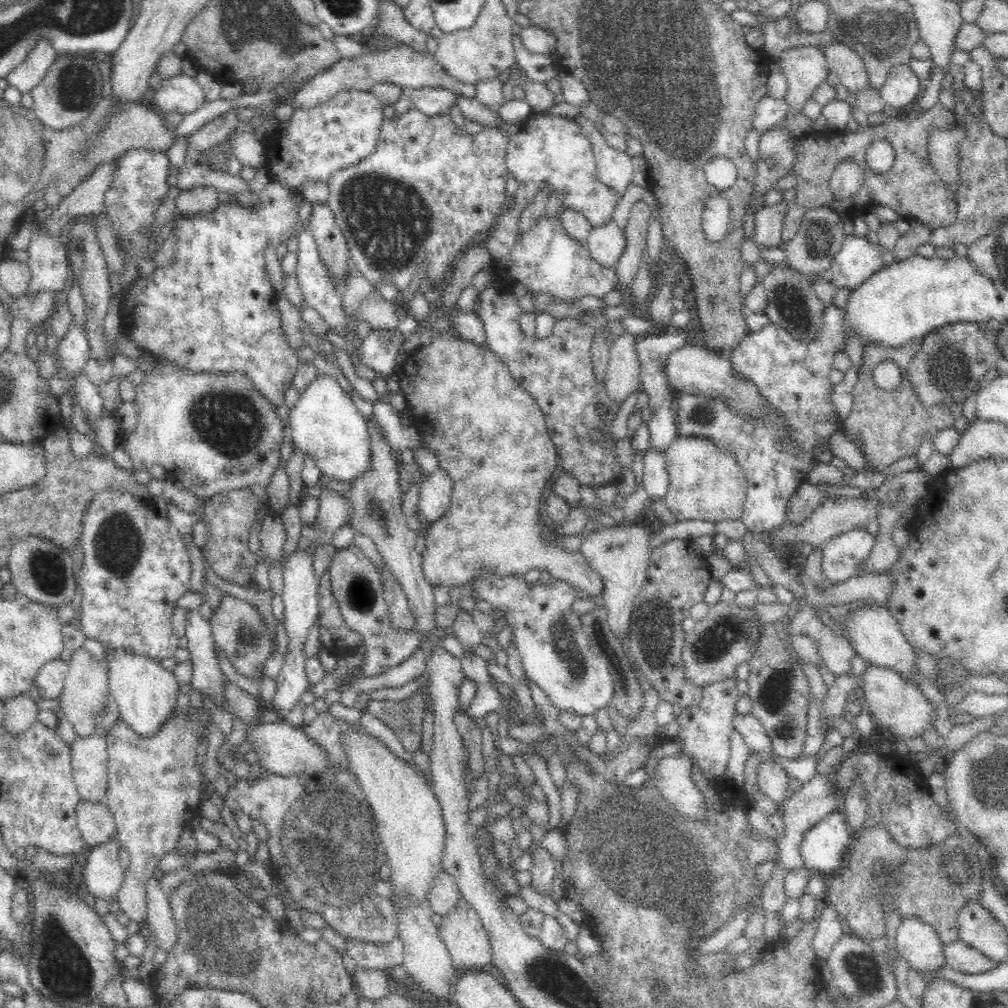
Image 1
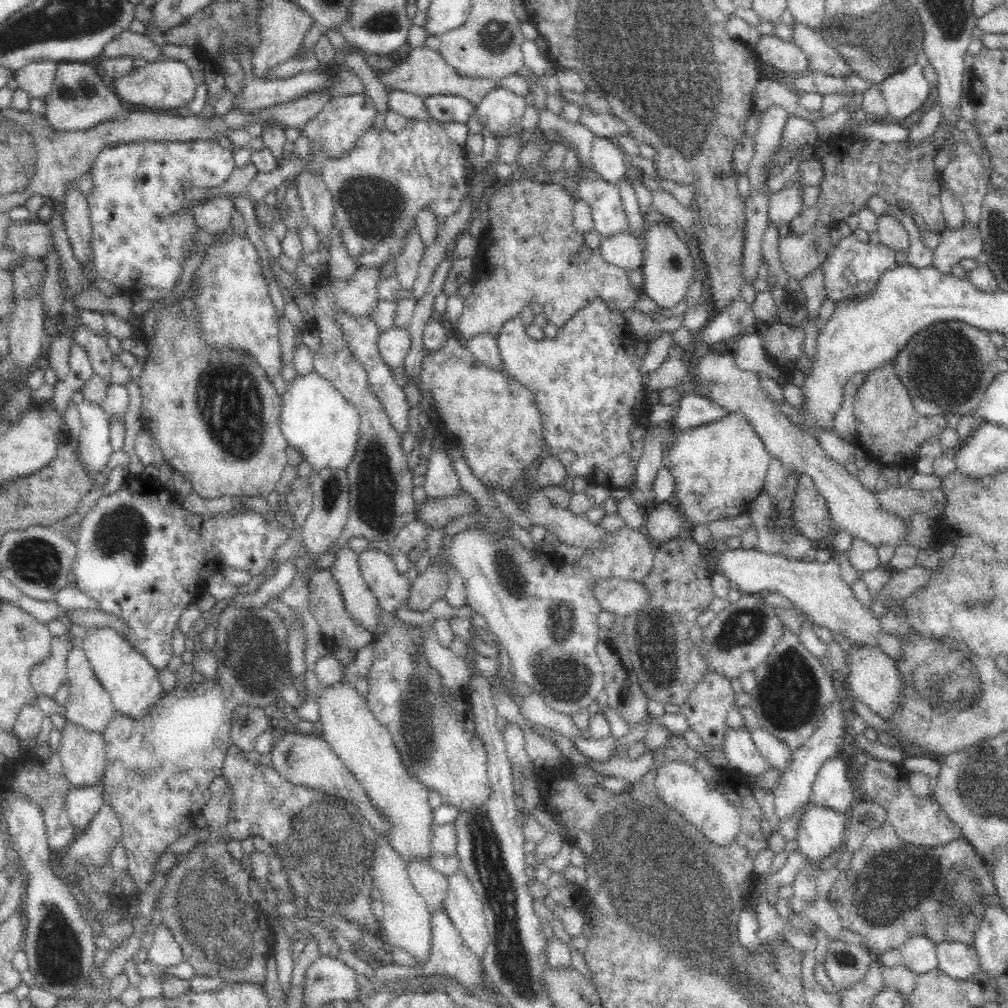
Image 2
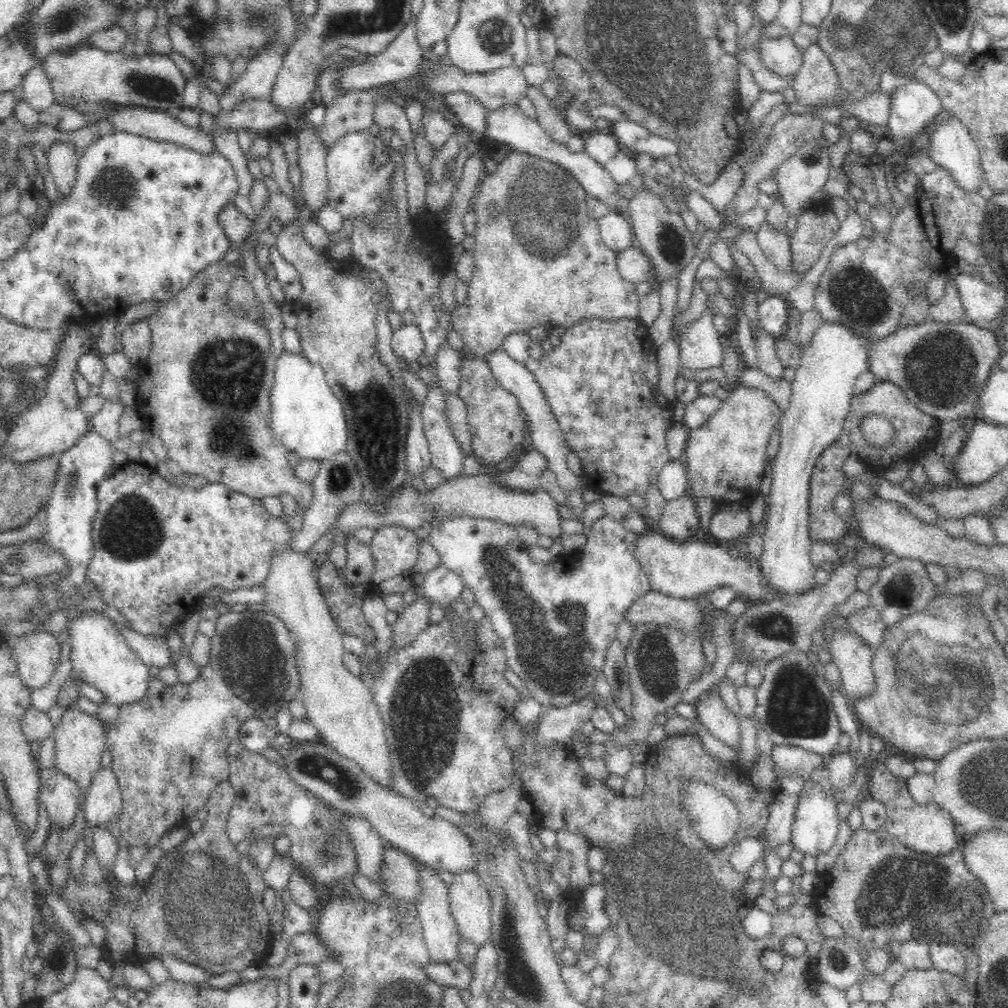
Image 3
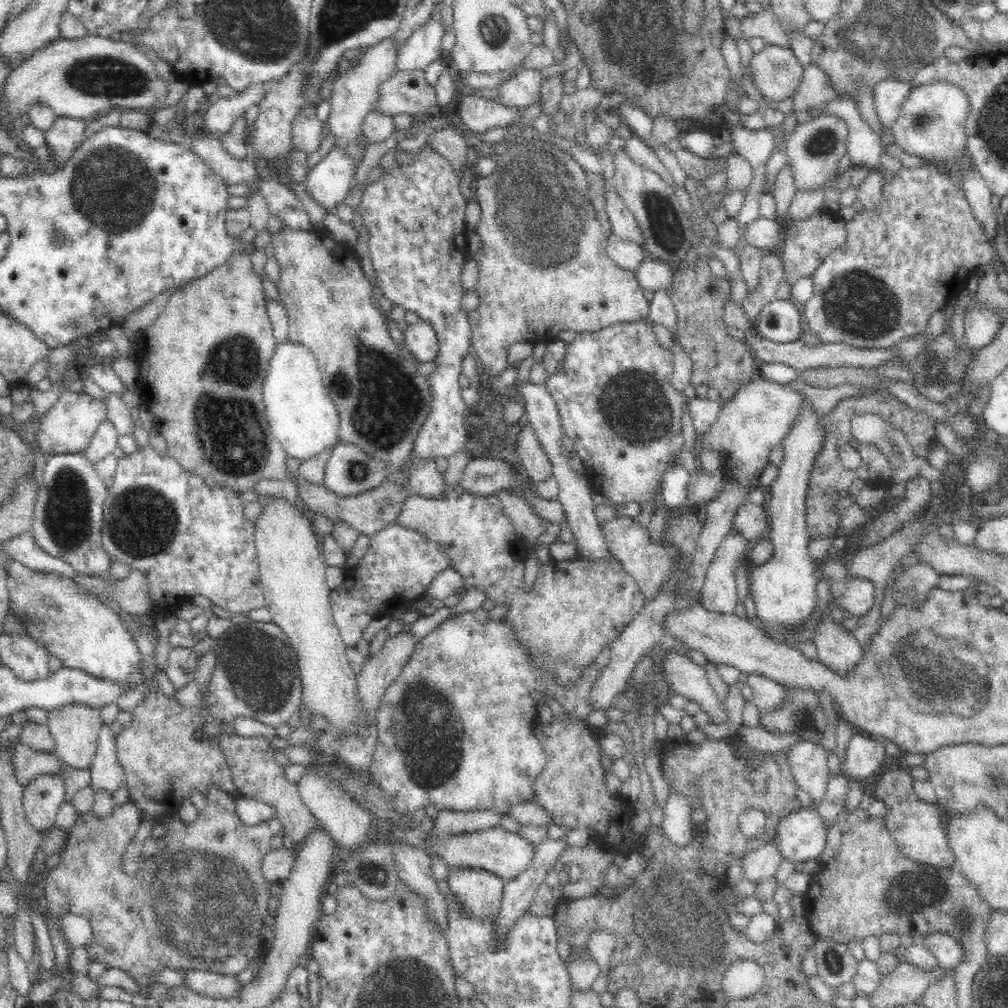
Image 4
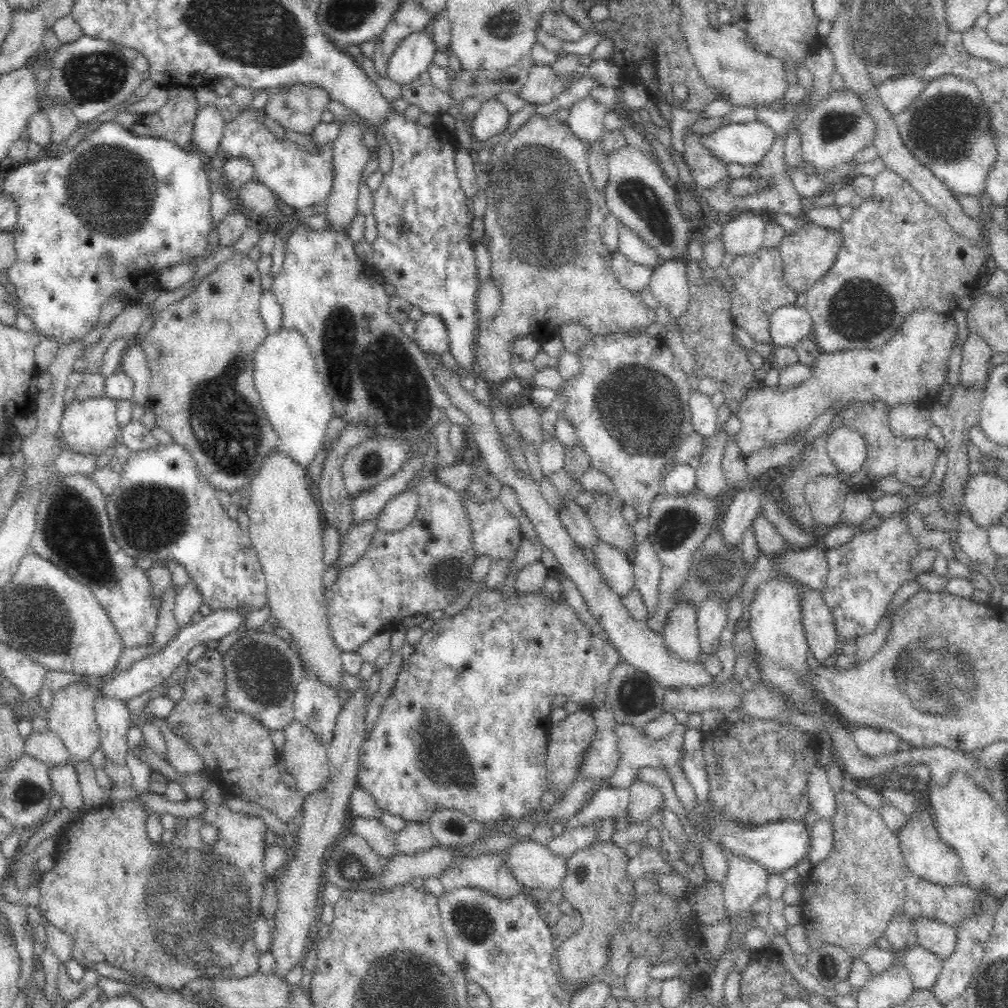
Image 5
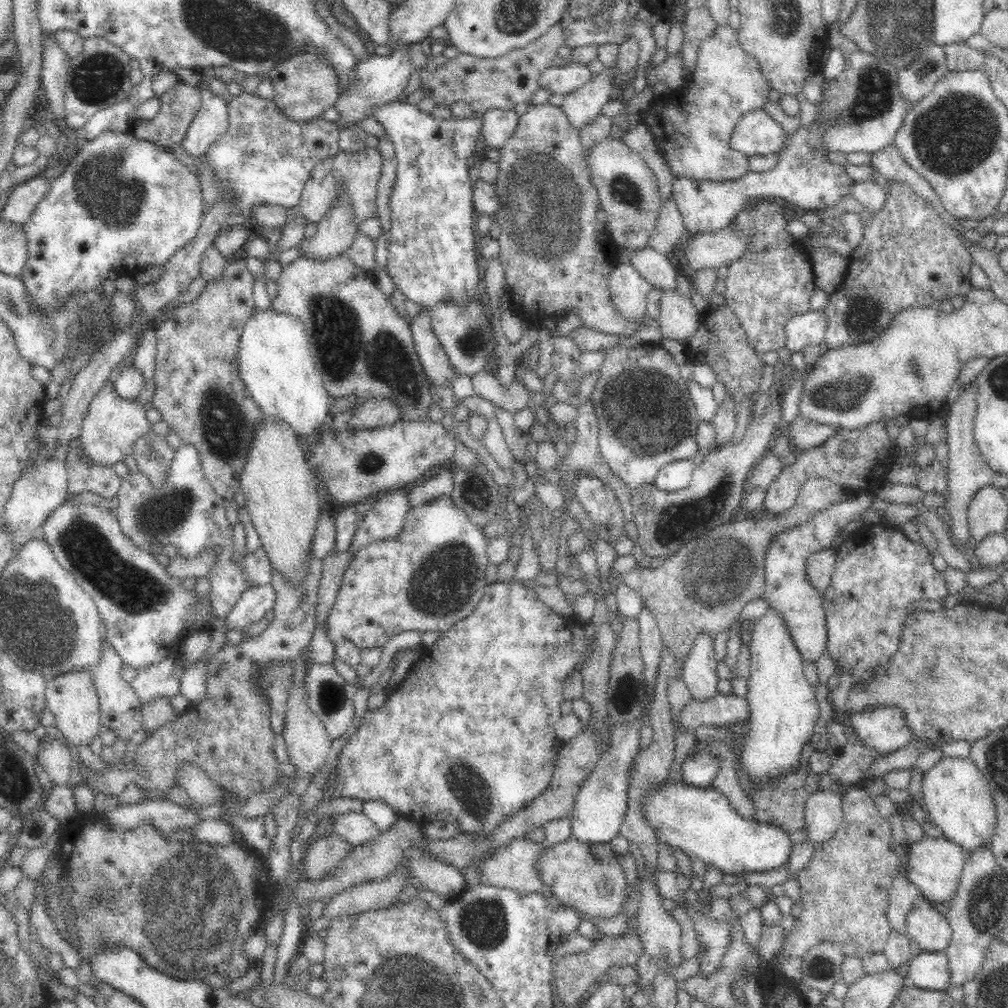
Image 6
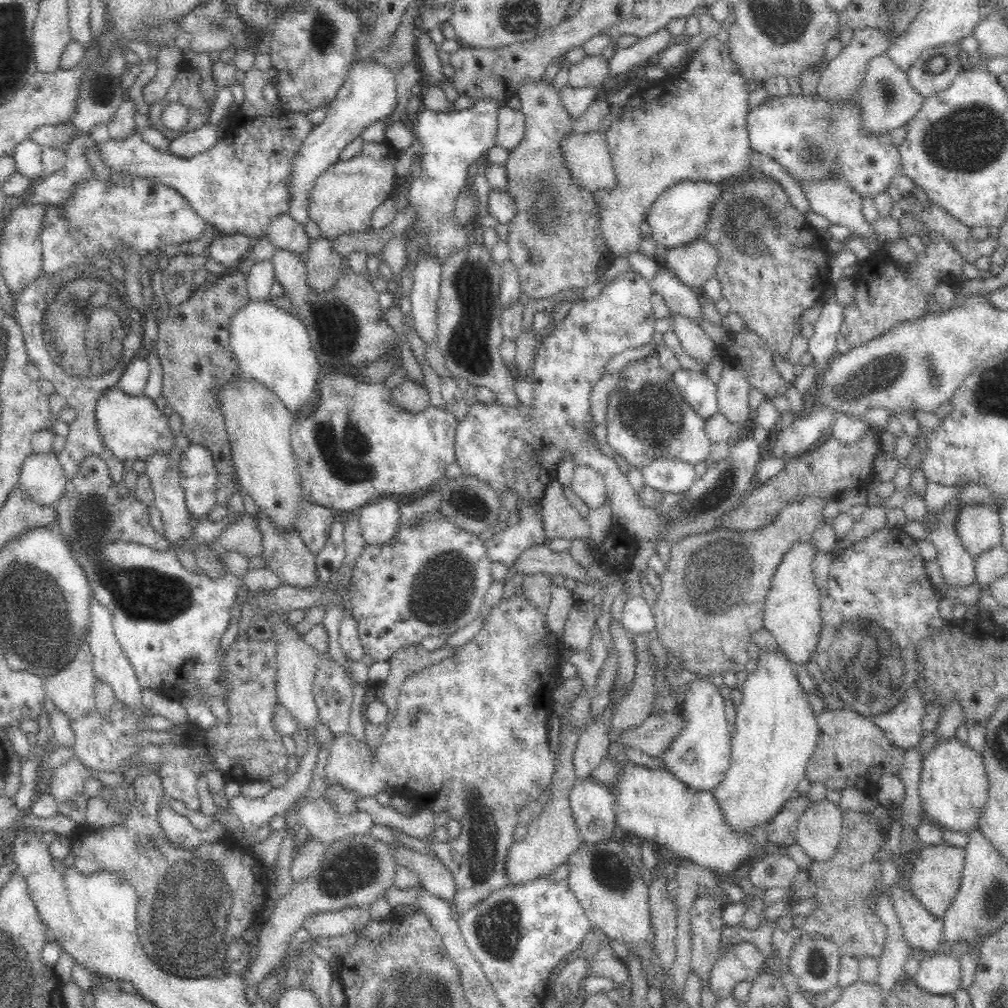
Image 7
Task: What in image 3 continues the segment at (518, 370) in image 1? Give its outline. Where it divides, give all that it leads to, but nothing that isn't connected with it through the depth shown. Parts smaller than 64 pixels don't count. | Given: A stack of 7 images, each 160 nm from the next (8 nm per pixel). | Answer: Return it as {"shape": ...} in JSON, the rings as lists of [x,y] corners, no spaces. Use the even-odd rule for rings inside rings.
{"shape":[[[637,318],[620,319],[610,322],[586,319],[566,329],[563,335],[564,338],[562,338],[560,344],[556,346],[556,348],[553,348],[548,356],[544,356],[540,362],[537,362],[534,358],[530,358],[529,356],[530,338],[526,333],[508,336],[504,342],[503,350],[511,360],[514,360],[517,364],[524,365],[535,376],[536,382],[542,387],[543,393],[546,395],[559,427],[566,437],[567,448],[578,452],[578,456],[580,456],[582,463],[581,469],[583,470],[583,476],[587,483],[587,489],[599,492],[603,495],[612,495],[624,499],[628,499],[628,497],[633,494],[639,495],[645,499],[646,496],[648,496],[648,490],[650,490],[652,486],[657,486],[656,482],[662,467],[672,460],[666,443],[666,433],[675,422],[673,414],[674,403],[668,400],[666,396],[662,394],[662,391],[659,390],[657,350],[654,349],[654,344],[651,342],[649,329]]]}

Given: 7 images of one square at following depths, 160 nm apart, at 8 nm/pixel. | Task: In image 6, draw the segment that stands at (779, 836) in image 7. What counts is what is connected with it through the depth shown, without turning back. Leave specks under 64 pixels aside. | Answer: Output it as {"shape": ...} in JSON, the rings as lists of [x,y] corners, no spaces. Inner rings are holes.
{"shape":[[[808,744],[808,746],[804,748],[804,754],[802,754],[800,766],[796,768],[792,774],[786,775],[777,783],[768,783],[759,789],[754,789],[754,787],[750,785],[750,781],[744,777],[743,773],[737,772],[737,777],[741,787],[754,801],[757,823],[760,825],[766,824],[776,826],[784,830],[788,835],[792,835],[797,830],[803,830],[804,808],[807,798],[816,791],[818,787],[819,776],[812,772],[807,774],[807,771],[805,770],[806,766],[809,764],[809,759],[814,752],[815,748],[812,744]]]}

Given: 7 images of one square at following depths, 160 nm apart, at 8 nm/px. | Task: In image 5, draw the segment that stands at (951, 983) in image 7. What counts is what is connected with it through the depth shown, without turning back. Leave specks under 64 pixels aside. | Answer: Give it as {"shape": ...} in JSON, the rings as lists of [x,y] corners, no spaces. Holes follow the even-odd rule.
{"shape":[[[916,944],[906,948],[902,965],[910,974],[914,990],[931,989],[942,974],[943,959]]]}

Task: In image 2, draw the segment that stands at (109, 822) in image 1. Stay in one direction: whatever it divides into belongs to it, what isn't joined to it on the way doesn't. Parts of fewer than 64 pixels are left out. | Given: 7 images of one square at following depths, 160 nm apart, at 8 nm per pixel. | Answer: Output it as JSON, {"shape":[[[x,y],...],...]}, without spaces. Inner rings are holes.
{"shape":[[[103,779],[94,784],[78,786],[70,784],[64,794],[64,811],[72,827],[80,833],[84,831],[100,808],[104,796]]]}

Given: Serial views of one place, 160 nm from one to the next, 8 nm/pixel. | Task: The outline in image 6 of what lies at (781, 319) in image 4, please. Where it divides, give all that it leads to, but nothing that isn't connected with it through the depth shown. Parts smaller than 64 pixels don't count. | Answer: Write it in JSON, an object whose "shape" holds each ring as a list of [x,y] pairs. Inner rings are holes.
{"shape":[[[812,310],[806,314],[793,316],[785,328],[788,336],[786,348],[792,353],[810,347],[822,352],[825,350],[826,330],[828,330],[828,319],[822,310]]]}

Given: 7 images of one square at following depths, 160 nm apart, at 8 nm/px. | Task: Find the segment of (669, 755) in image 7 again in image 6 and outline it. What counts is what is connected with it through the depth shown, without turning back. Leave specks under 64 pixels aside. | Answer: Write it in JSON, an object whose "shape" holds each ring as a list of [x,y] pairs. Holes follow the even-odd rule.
{"shape":[[[698,635],[693,651],[681,672],[692,702],[710,702],[720,694],[713,642],[708,635]],[[696,740],[689,755],[680,766],[678,780],[682,780],[686,785],[710,788],[715,776],[720,774],[720,770],[722,770],[722,757],[710,751],[708,742]]]}

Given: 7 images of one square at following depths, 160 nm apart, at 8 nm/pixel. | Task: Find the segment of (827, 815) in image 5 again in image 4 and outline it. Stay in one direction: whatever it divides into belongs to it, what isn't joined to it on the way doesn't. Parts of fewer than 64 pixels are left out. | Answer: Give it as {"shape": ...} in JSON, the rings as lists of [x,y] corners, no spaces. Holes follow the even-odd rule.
{"shape":[[[802,741],[790,747],[790,767],[795,784],[808,792],[816,804],[826,796],[827,784],[832,778],[827,763],[826,750],[816,742]]]}

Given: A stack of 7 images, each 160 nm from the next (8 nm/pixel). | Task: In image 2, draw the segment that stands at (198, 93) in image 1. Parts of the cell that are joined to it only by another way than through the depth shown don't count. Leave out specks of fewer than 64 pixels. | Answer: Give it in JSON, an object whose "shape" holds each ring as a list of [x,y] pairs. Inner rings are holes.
{"shape":[[[165,58],[154,62],[148,60],[144,66],[131,68],[127,74],[120,77],[106,77],[101,69],[99,72],[122,102],[144,106],[156,112],[187,106],[188,102],[194,98],[196,90],[188,66],[175,59]]]}

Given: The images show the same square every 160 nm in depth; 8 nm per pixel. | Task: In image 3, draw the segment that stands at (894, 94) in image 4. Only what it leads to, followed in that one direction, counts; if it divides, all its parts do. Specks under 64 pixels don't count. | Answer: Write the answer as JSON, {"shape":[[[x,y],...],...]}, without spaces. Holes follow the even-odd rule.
{"shape":[[[878,90],[867,96],[863,101],[858,101],[851,105],[848,102],[844,102],[843,107],[862,122],[864,127],[877,127],[885,135],[892,110],[891,100],[891,94]]]}

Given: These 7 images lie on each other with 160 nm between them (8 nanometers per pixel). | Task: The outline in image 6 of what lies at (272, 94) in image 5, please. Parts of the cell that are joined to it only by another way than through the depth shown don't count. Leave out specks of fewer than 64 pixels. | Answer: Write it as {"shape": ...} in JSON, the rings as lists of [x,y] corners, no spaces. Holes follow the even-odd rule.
{"shape":[[[313,44],[300,46],[300,50],[274,64],[266,78],[274,86],[273,103],[292,120],[312,120],[321,116],[326,108],[334,107],[341,92],[337,70],[327,54]]]}

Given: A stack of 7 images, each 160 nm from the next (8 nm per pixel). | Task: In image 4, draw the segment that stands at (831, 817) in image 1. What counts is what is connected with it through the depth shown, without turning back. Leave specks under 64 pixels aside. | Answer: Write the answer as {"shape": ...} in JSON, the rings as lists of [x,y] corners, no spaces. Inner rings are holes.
{"shape":[[[815,803],[815,808],[812,810],[810,810],[810,808],[807,808],[807,807],[802,807],[798,809],[796,812],[791,812],[790,814],[788,814],[788,816],[784,816],[782,818],[782,821],[778,824],[778,827],[776,828],[774,840],[775,840],[776,847],[778,847],[778,851],[780,851],[781,859],[786,859],[793,863],[794,862],[805,863],[805,862],[808,862],[808,860],[819,860],[820,854],[822,854],[824,847],[827,844],[827,830],[825,829],[825,825],[822,823],[822,820],[818,816],[818,809],[816,808],[816,803]]]}

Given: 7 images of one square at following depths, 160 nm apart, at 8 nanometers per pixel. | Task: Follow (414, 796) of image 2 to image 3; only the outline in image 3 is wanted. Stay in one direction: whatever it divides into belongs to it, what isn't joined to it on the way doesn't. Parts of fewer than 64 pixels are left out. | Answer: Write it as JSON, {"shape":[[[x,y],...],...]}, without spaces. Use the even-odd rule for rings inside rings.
{"shape":[[[291,540],[284,542],[270,554],[268,572],[262,584],[265,610],[286,625],[296,645],[299,696],[306,708],[306,717],[338,755],[354,760],[364,773],[390,787],[389,751],[382,716],[373,702],[370,686],[344,664],[344,634],[338,630],[322,594],[317,570],[308,550],[296,551],[291,546]]]}

